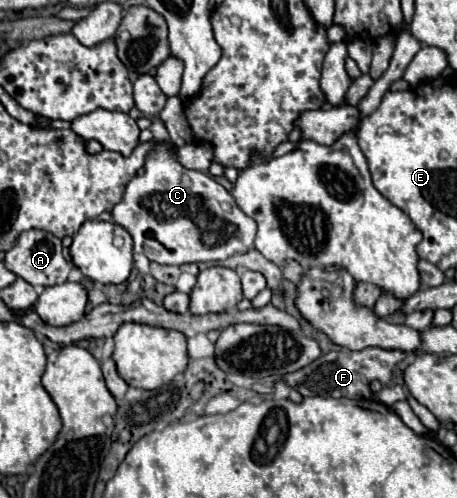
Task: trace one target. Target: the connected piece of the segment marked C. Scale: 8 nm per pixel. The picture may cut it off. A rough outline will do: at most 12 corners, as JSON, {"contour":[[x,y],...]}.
{"contour":[[168,138],[112,208],[134,252],[226,260],[256,224]]}

